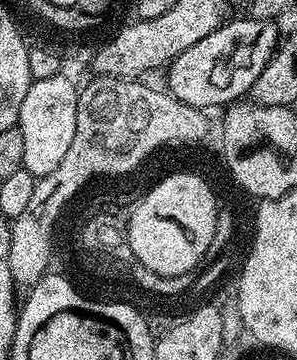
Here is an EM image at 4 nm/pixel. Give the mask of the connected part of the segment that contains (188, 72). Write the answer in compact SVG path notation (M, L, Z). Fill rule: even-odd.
M245 18L232 21L230 19L222 23L214 32L209 33L208 37L196 41L192 49L184 49L184 53L180 53L170 62L165 72L165 86L174 98L193 107L222 109L249 96L256 79L278 49L280 34L278 35L277 22Z

